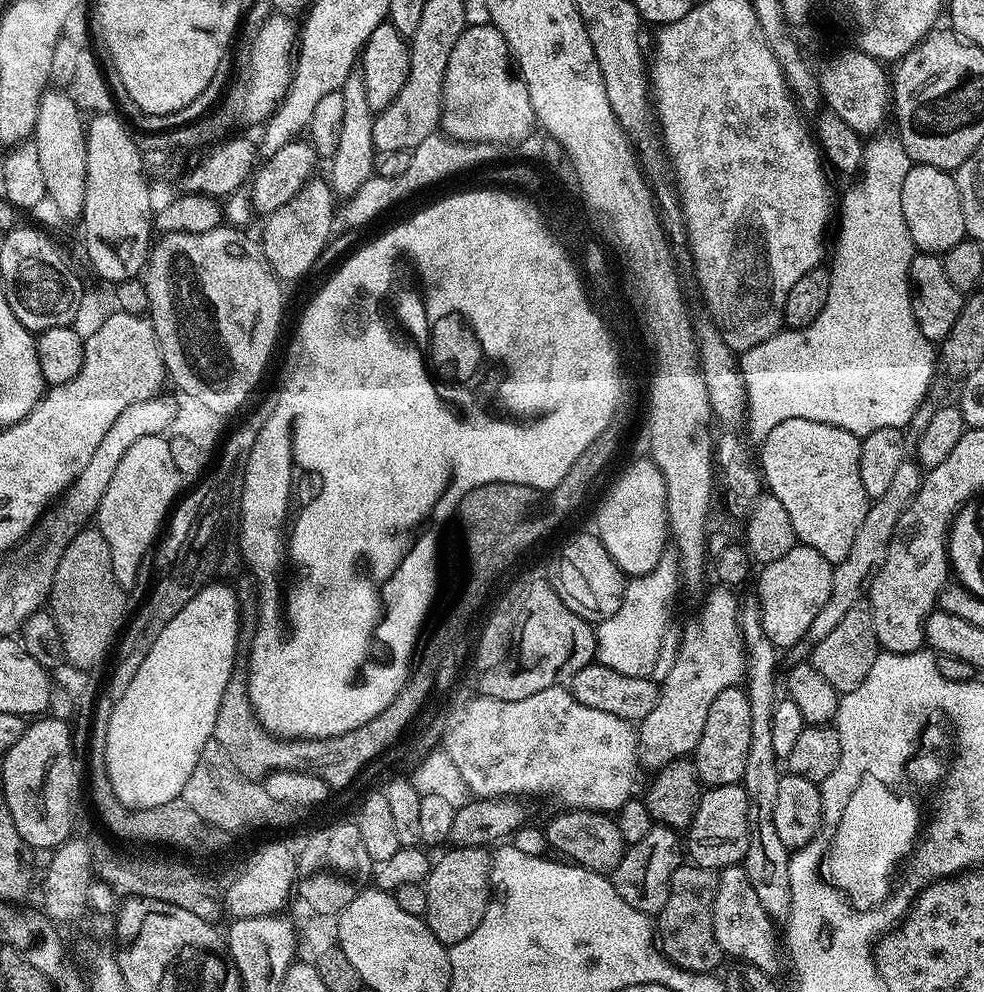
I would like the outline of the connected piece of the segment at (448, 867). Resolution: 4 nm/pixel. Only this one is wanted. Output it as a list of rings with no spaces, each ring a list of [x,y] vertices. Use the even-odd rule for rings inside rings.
[[[454,848],[433,863],[432,870],[424,884],[426,890],[426,923],[428,929],[446,946],[470,938],[478,930],[478,922],[488,909],[488,901],[493,895],[493,857],[488,848]]]

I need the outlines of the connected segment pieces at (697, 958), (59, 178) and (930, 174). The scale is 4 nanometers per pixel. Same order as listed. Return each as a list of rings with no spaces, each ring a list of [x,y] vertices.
[[[681,862],[678,870],[674,870],[674,878],[670,878],[670,894],[666,906],[662,906],[655,917],[654,931],[664,957],[679,968],[715,973],[716,967],[726,960],[725,952],[714,938],[714,898],[719,881],[717,869],[703,868],[691,862]]]
[[[48,90],[40,97],[38,118],[31,139],[38,146],[42,179],[46,181],[46,200],[56,207],[64,220],[79,221],[86,202],[86,120],[79,104],[75,104],[64,90]]]
[[[913,163],[902,182],[902,218],[906,218],[906,230],[910,230],[913,245],[924,254],[943,254],[949,252],[958,242],[966,238],[962,202],[958,194],[956,177],[952,172],[943,172],[938,166]]]

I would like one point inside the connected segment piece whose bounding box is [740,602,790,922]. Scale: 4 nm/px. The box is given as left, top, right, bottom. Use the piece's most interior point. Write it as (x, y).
(766, 861)

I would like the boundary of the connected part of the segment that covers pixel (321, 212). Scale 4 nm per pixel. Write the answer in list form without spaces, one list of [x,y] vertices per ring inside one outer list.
[[[311,178],[290,198],[290,202],[286,202],[286,206],[278,206],[278,210],[271,212],[263,221],[264,257],[281,281],[296,280],[306,275],[315,266],[316,259],[323,254],[328,244],[328,235],[332,232],[332,220],[334,224],[332,199],[334,193],[331,183],[327,179]]]

